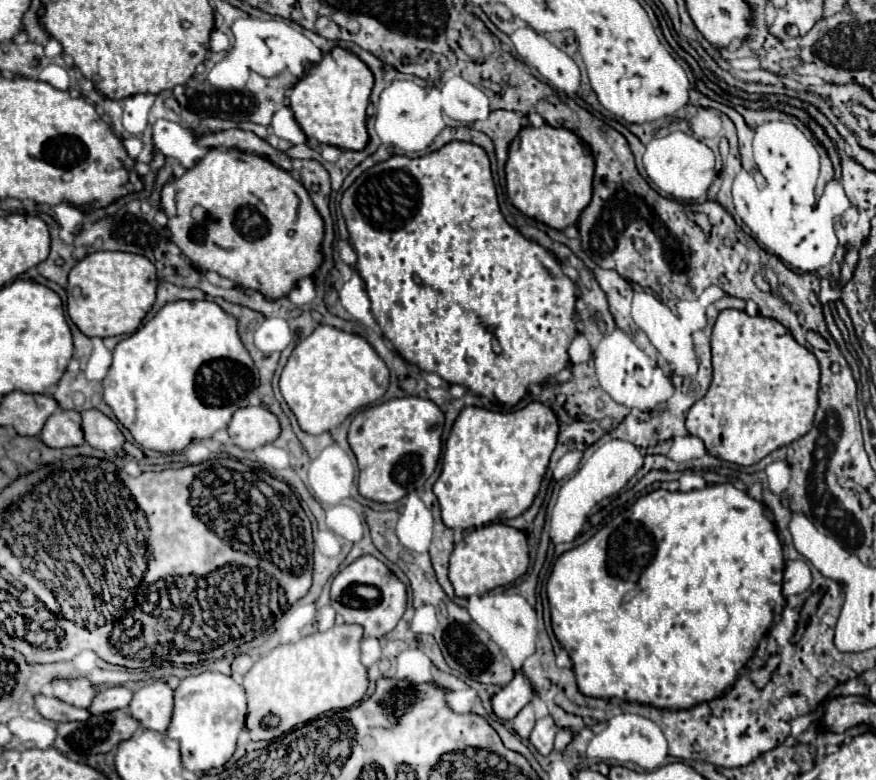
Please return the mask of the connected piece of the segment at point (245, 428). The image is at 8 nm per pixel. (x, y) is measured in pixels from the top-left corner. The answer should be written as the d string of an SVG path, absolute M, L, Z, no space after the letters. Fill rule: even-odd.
M245 406L235 410L227 432L235 446L255 450L279 436L279 420L263 406Z

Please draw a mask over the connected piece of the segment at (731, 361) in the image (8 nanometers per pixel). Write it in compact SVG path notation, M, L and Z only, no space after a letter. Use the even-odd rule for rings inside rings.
M723 310L713 326L711 348L713 380L709 392L697 400L687 414L689 434L701 438L711 456L739 466L751 466L769 452L789 446L811 430L819 404L819 362L793 338L793 334L783 324L763 316L751 318L741 310Z

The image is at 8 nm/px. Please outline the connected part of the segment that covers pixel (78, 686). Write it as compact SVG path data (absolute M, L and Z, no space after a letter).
M87 678L51 682L51 694L77 708L89 708L91 700L95 700L95 692L95 686Z

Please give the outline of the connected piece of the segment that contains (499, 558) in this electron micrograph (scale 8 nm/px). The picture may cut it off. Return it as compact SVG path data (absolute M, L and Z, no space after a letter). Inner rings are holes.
M489 524L469 532L459 544L455 544L455 550L449 560L449 580L459 598L481 596L497 586L511 584L527 572L527 566L529 548L525 534L503 524Z

